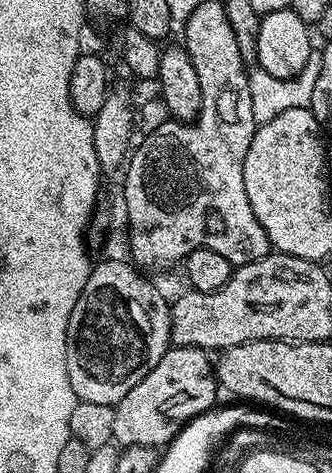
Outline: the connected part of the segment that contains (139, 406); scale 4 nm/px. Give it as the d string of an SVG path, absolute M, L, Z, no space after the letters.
M175 347L156 361L156 369L144 377L113 406L113 442L119 448L144 445L162 449L197 415L204 415L215 406L214 398L220 395L216 371L207 352L200 347Z

